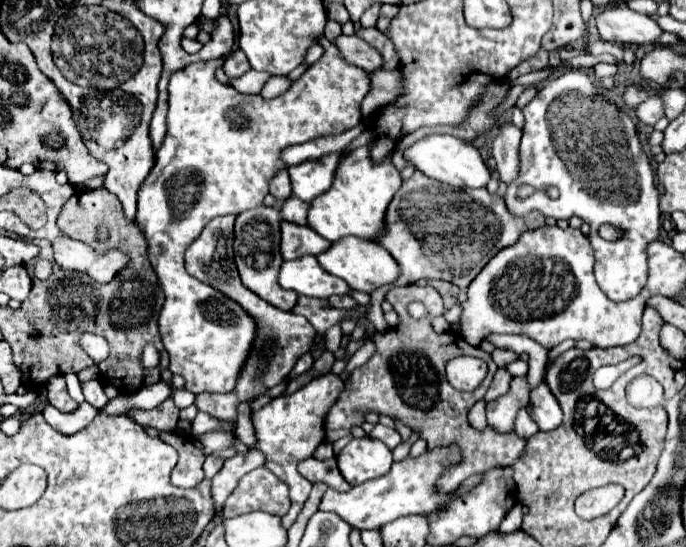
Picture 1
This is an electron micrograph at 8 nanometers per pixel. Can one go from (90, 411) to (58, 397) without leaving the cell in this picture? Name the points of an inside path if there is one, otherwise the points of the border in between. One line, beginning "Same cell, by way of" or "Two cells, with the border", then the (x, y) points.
Two cells, with the border (50, 405), (55, 406), (56, 408), (58, 408), (58, 410), (61, 410), (65, 413), (75, 412), (79, 408), (79, 405)

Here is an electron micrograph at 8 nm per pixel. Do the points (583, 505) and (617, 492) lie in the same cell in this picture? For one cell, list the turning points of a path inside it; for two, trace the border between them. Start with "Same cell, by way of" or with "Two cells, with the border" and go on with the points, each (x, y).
Same cell, by way of (604, 495)

